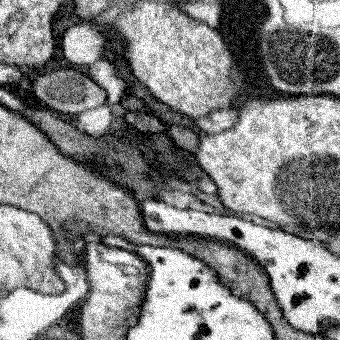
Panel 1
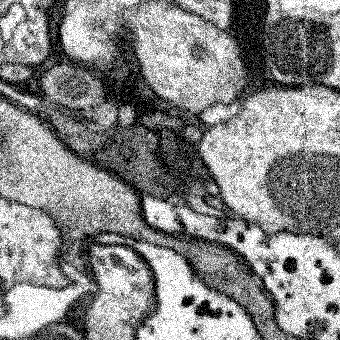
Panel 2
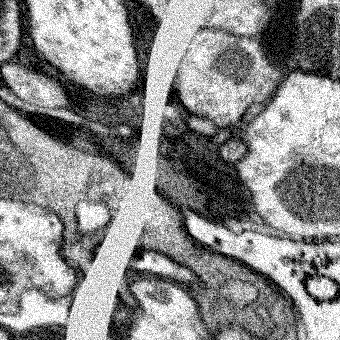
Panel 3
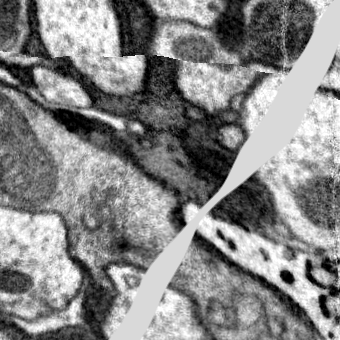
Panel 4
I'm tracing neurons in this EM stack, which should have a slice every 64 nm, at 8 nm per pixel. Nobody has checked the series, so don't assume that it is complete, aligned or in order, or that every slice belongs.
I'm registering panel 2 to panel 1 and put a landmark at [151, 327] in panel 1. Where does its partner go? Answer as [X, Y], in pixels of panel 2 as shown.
[154, 326]

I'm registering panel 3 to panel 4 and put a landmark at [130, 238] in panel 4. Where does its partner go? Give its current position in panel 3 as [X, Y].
[156, 254]

